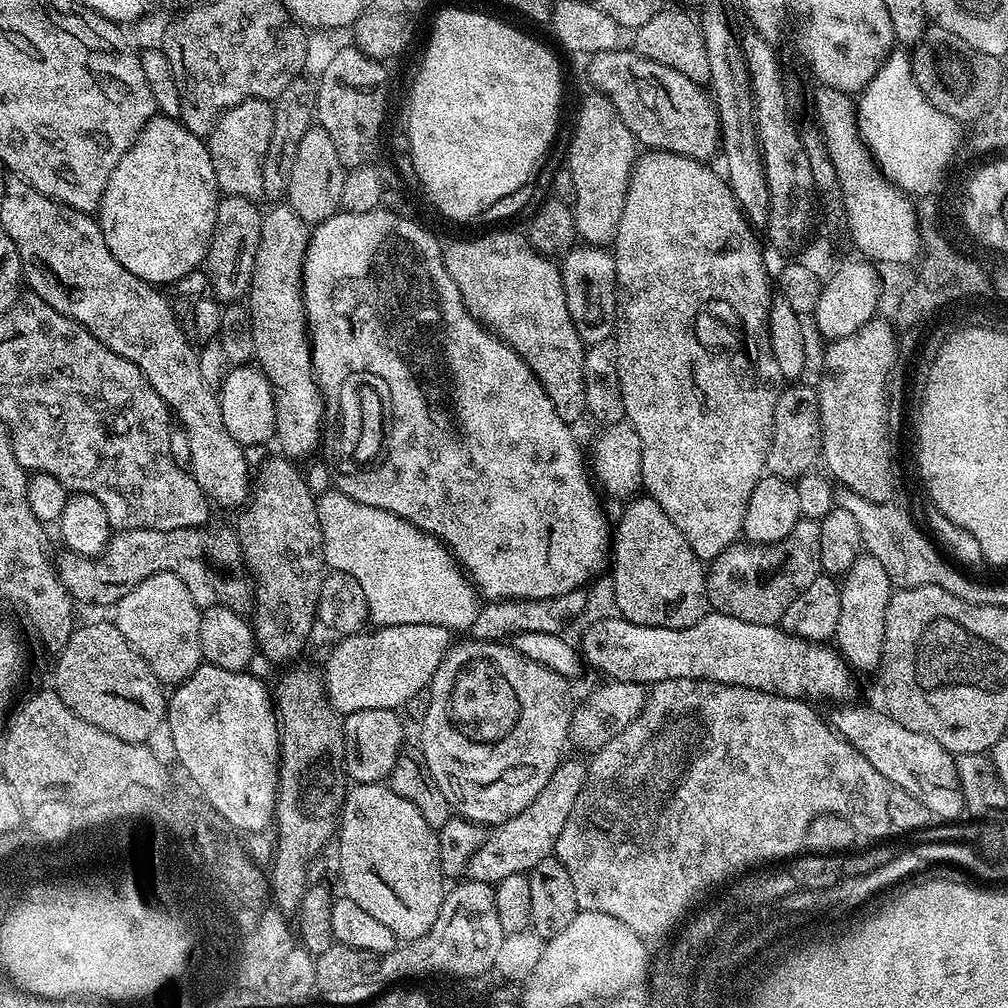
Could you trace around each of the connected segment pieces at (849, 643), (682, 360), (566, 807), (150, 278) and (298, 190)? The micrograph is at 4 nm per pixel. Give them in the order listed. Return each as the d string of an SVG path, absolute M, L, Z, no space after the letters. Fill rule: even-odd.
M861 554L854 566L850 566L850 570L842 577L842 614L838 614L838 630L834 644L853 673L875 673L879 669L886 634L886 610L890 606L893 591L894 585L886 570L882 570L882 562L867 554Z
M648 150L636 161L632 181L628 187L626 206L622 212L622 222L618 222L618 234L614 241L616 258L616 282L620 293L620 311L618 313L618 347L620 349L620 389L624 403L624 415L627 423L632 425L642 442L642 478L643 491L666 510L666 518L678 526L678 530L686 538L690 550L701 562L711 562L737 543L744 527L746 506L750 502L750 494L756 481L765 475L768 463L768 447L772 441L772 423L774 408L772 406L772 376L776 376L778 368L772 368L773 360L768 360L772 352L764 352L764 348L772 349L768 341L768 308L772 305L774 288L768 285L768 268L764 265L764 252L760 249L760 240L756 237L757 229L744 217L740 204L734 198L732 187L727 179L720 176L707 163L691 160L673 152L657 152ZM704 296L728 296L740 312L744 312L744 320L748 320L748 328L752 328L756 344L752 344L752 352L760 356L756 360L756 368L748 364L748 360L740 360L736 368L728 364L728 360L716 360L716 356L704 356L704 348L692 340L692 312L696 312L696 304L704 300Z
M565 759L561 762L550 782L522 812L510 818L505 824L499 825L496 832L487 837L478 851L468 860L466 869L471 879L483 884L497 885L502 878L510 878L510 874L527 874L538 862L553 855L558 842L558 834L562 834L562 826L566 826L566 818L570 818L570 810L574 810L574 802L578 802L578 794L584 789L588 780L587 763L580 760Z
M157 114L110 174L98 209L100 232L106 238L106 246L110 246L110 254L114 254L134 278L142 278L153 286L172 286L205 263L221 199L207 143L185 128L179 119Z
M313 126L300 139L300 149L294 162L294 170L288 174L286 202L310 226L321 224L341 211L340 199L344 193L346 169L334 150L334 141L325 128Z

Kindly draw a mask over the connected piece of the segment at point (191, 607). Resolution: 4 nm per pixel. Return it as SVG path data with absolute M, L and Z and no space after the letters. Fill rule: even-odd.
M159 572L143 580L114 606L114 623L130 646L154 670L165 686L181 684L200 667L204 655L200 645L200 614L190 590L174 572Z

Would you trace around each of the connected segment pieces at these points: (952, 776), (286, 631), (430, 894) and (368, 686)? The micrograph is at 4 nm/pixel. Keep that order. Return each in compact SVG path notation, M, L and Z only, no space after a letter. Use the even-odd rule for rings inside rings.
M852 706L833 707L836 709L833 710L832 716L830 715L832 731L842 737L847 744L852 744L854 750L858 750L862 758L866 758L866 762L870 762L870 766L874 766L874 770L878 770L878 774L882 774L882 778L888 780L889 785L906 790L906 794L914 794L914 798L918 798L918 802L922 802L922 806L926 806L926 810L930 810L937 821L959 821L960 812L965 811L965 806L958 782L956 756L946 751L938 742L934 742L934 738L926 734L918 734L914 730L906 730L906 726L899 724L893 716L879 707L876 707L877 709L848 707Z
M279 458L280 460L268 460L265 462L264 465L261 466L260 468L260 473L257 474L255 473L254 476L254 487L251 489L250 492L250 499L246 505L246 507L239 513L240 516L240 521L237 522L237 524L234 524L234 531L236 534L236 537L239 538L240 540L240 545L242 546L242 550L244 551L244 563L247 564L248 566L248 571L254 581L254 613L256 612L256 620L254 619L254 631L256 634L256 646L259 652L259 655L261 657L265 656L266 659L268 660L273 660L274 663L276 664L284 664L287 665L289 662L287 660L292 660L295 658L296 655L299 654L300 651L303 650L304 647L307 646L308 644L308 639L311 638L312 636L312 627L317 627L318 621L316 619L316 607L318 606L318 598L320 597L320 591L322 590L322 582L324 581L325 575L326 575L326 565L324 562L324 543L322 542L322 526L318 522L318 510L316 509L316 502L317 502L317 497L314 495L311 486L307 483L305 480L305 473L303 471L298 470L295 468L293 461L288 458Z
M385 783L379 784L357 784L351 785L345 793L344 806L341 812L341 820L338 825L338 868L340 870L340 880L344 886L343 895L349 900L358 902L358 906L362 906L362 910L366 910L366 914L370 914L370 918L378 918L378 922L382 922L382 926L386 926L386 930L390 930L396 935L397 941L411 942L422 938L434 926L434 918L438 918L438 910L442 906L446 895L444 889L444 875L441 870L440 858L440 842L437 831L430 827L422 814L410 802L404 798L400 798L398 794L394 794L392 789Z
M403 624L386 628L377 627L376 632L365 630L354 636L345 636L340 645L328 656L328 661L322 667L324 690L333 708L341 714L358 712L360 710L393 710L403 709L405 702L414 698L414 694L425 691L431 685L438 666L454 643L454 633L451 628L430 626L429 624Z

